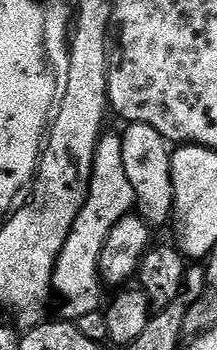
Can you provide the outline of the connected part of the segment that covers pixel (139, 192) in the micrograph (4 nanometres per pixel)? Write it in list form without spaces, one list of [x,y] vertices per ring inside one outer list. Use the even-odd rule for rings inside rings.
[[[145,123],[128,124],[127,130],[121,133],[121,160],[125,163],[125,175],[133,187],[135,209],[148,225],[158,227],[172,220],[175,211],[175,196],[173,195],[173,171],[171,170],[172,146],[153,127]]]

